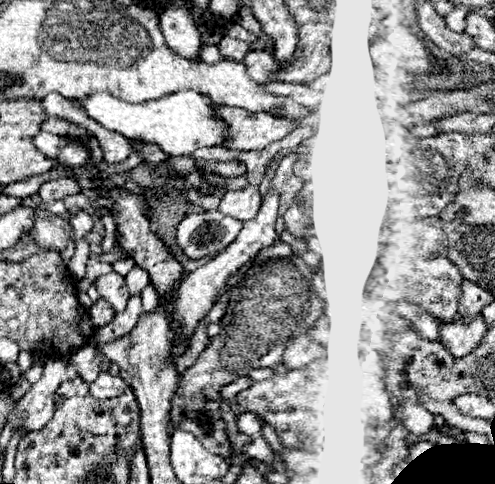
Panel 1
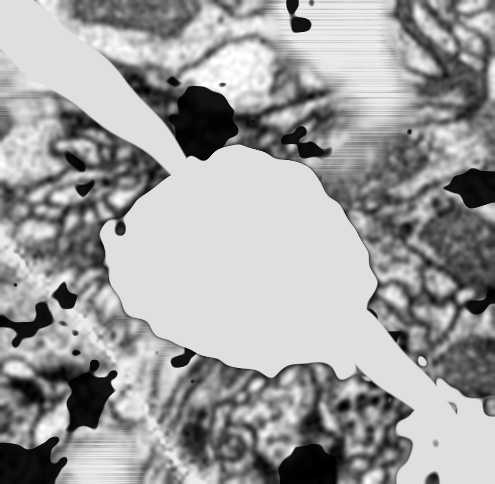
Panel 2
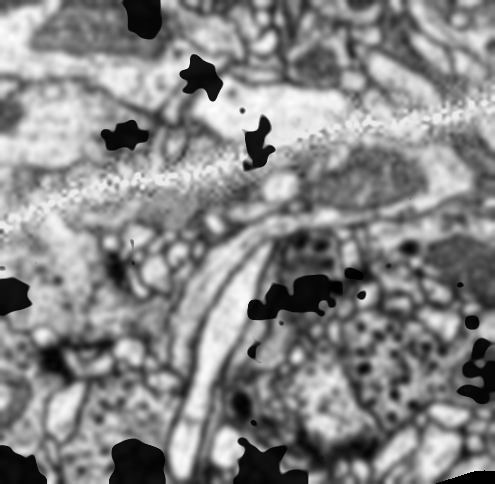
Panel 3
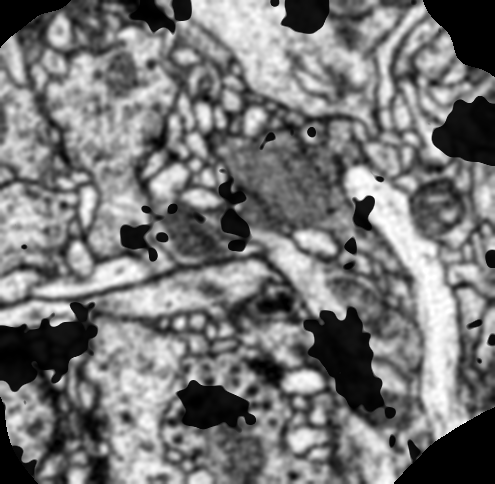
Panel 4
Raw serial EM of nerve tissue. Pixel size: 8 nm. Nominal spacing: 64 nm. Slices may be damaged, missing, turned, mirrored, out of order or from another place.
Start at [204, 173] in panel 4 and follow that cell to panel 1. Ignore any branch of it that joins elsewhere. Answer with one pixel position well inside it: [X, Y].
[136, 281]

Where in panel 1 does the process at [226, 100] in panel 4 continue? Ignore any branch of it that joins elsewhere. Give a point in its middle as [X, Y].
[58, 189]

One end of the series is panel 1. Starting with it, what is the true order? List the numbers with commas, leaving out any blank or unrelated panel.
1, 2, 3, 4

